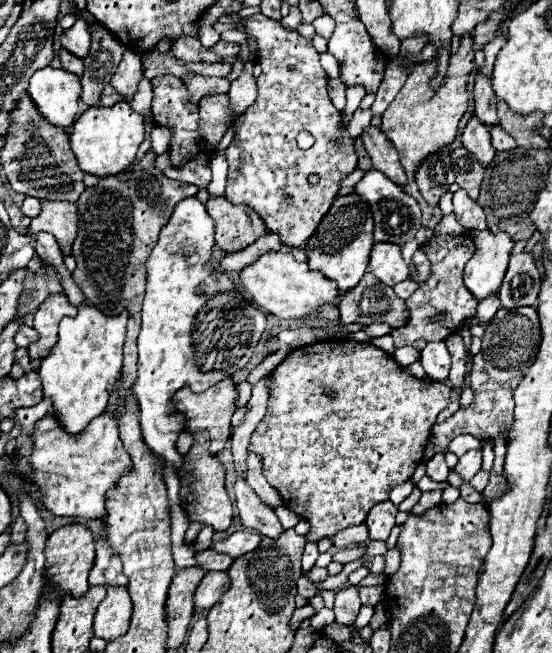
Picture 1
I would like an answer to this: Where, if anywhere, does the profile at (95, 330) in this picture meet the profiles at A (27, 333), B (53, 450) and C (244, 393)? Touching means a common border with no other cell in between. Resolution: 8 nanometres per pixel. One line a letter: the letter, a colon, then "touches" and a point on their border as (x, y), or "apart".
A: apart
B: touches (77, 432)
C: apart

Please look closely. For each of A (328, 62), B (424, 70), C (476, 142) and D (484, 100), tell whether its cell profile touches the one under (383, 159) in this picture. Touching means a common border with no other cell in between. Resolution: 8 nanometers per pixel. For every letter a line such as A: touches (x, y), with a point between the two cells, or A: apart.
A: apart
B: touches (397, 154)
C: apart
D: apart

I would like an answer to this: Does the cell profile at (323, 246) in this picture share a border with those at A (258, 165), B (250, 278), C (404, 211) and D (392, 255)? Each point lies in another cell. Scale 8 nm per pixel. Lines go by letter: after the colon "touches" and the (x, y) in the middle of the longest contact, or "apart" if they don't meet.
A: touches (319, 223)
B: touches (324, 277)
C: touches (370, 212)
D: touches (369, 256)

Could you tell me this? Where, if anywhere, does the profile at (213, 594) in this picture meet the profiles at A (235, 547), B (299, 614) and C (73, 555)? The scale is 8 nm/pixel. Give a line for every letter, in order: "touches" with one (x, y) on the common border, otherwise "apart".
A: apart
B: apart
C: apart

